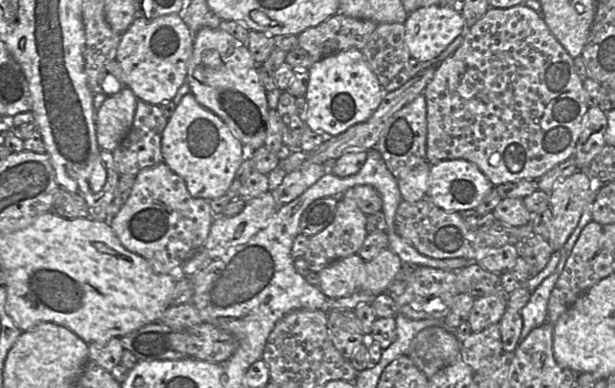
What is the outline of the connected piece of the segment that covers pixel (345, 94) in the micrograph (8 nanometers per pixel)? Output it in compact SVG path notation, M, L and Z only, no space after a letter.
M350 48L322 58L309 68L306 95L306 125L318 134L337 136L357 123L365 122L385 95L377 76L361 50Z

